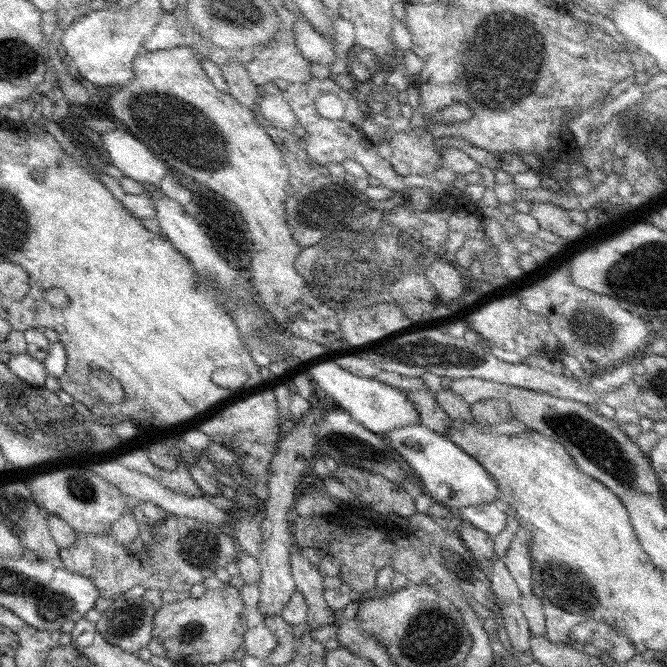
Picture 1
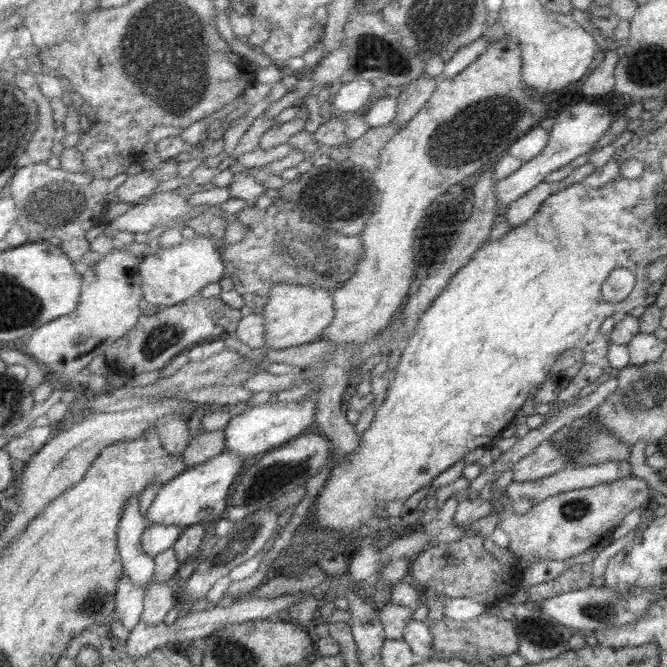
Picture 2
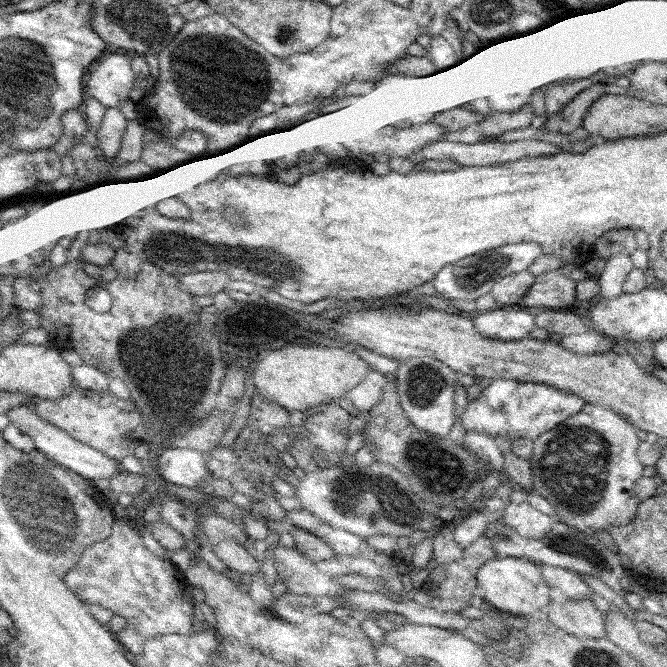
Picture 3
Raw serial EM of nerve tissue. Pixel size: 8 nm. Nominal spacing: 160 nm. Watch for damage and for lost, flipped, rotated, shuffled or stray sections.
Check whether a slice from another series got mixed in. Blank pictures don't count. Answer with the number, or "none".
none

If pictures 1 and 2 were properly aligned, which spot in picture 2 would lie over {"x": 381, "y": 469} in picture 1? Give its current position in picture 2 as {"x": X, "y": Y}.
{"x": 279, "y": 483}

